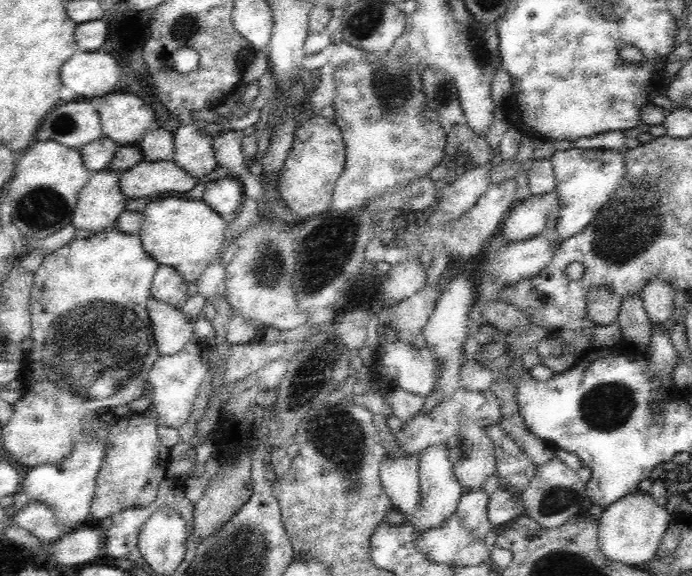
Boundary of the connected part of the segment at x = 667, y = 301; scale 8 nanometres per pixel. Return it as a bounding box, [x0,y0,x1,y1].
[640,279,676,324]

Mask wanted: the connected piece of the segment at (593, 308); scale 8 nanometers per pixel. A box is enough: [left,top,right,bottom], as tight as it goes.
[586,286,623,326]

